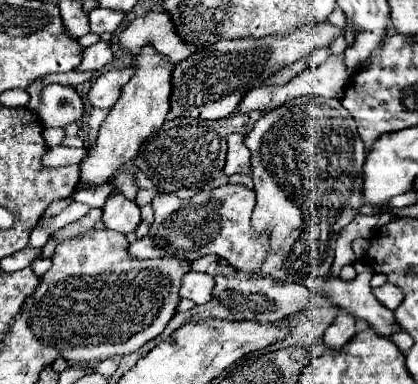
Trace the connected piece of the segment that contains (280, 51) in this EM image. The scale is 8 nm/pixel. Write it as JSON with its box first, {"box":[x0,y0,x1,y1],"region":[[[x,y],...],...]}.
{"box":[169,22,341,120],"region":[[[329,22],[309,24],[297,28],[289,36],[265,36],[249,40],[219,40],[213,46],[205,46],[179,62],[173,70],[171,84],[171,110],[169,118],[193,116],[203,120],[219,120],[233,114],[243,96],[255,86],[261,86],[273,72],[293,64],[305,54],[317,48],[329,46],[341,32]]]}

